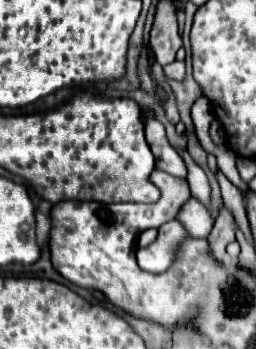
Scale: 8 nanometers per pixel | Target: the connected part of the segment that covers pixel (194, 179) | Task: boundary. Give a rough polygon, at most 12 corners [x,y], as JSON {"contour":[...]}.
{"contour":[[187,149],[179,151],[189,170],[191,196],[209,212],[211,186],[207,174],[197,166]]}

